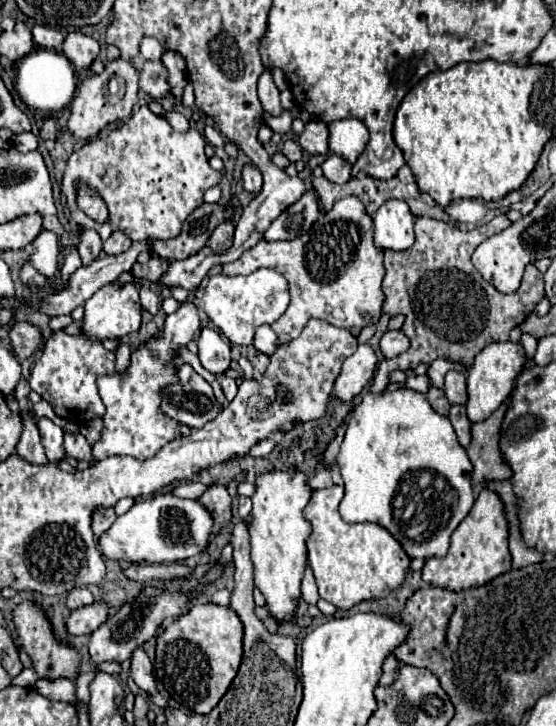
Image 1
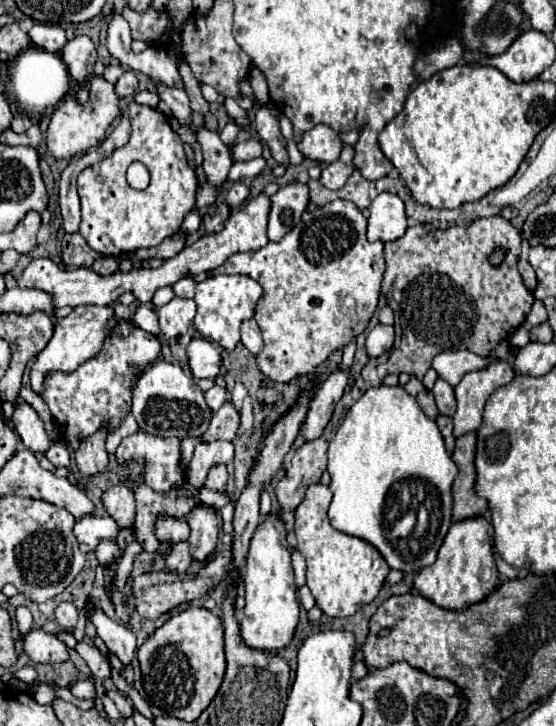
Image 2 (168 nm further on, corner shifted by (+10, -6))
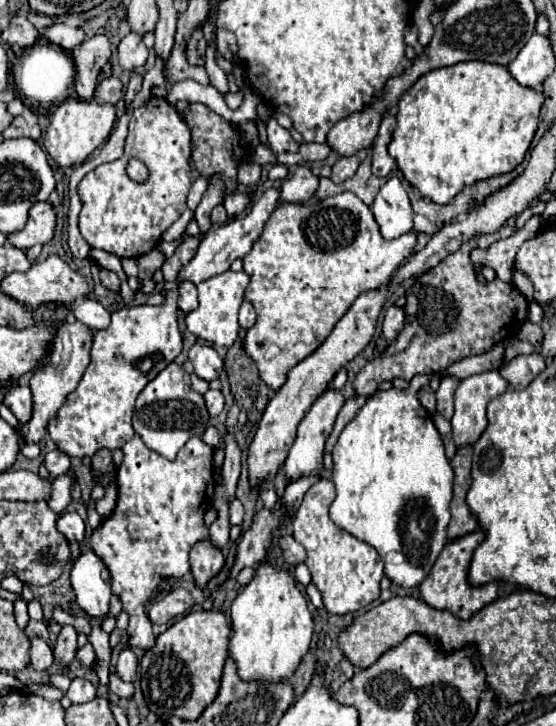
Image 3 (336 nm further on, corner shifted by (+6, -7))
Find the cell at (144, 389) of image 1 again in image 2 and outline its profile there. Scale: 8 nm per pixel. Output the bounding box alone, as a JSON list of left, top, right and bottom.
[158,298,196,338]

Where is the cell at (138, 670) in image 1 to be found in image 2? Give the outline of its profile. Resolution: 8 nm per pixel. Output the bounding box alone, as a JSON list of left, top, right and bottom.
[86,608,136,666]

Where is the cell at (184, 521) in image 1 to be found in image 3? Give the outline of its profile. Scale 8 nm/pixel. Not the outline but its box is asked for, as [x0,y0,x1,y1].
[56,513,86,541]

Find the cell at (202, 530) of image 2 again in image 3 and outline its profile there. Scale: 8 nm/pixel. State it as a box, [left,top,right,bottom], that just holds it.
[190,541,224,589]

